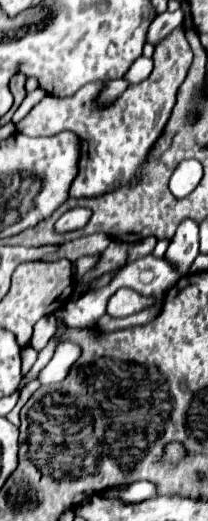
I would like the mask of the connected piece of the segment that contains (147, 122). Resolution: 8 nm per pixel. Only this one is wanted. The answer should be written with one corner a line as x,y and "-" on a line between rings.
176,28
164,42
156,44
152,74
140,84
128,86
114,102
98,104
98,90
104,88
104,82
90,82
72,98
42,98
28,116
16,124
16,132
29,137
52,136
63,130
76,132
76,136
80,136
80,172
70,186
70,196
104,194
112,186
128,184
140,164
144,164
148,150
156,144
170,118
176,92
184,82
190,64
192,50
184,36
184,28

